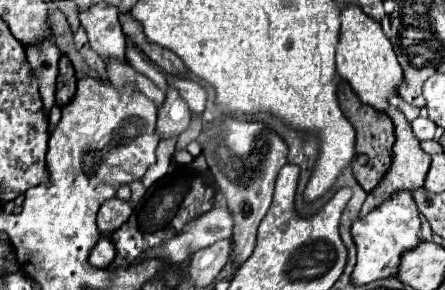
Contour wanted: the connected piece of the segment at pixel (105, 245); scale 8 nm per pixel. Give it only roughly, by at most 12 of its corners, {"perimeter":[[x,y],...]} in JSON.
{"perimeter":[[110,240],[96,242],[88,262],[94,268],[108,268],[116,256]]}

